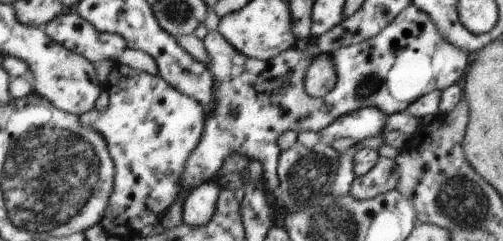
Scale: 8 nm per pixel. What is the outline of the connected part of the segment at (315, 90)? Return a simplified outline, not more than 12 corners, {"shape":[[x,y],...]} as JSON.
{"shape":[[321,52],[309,66],[305,90],[311,97],[327,96],[337,84],[330,54]]}

